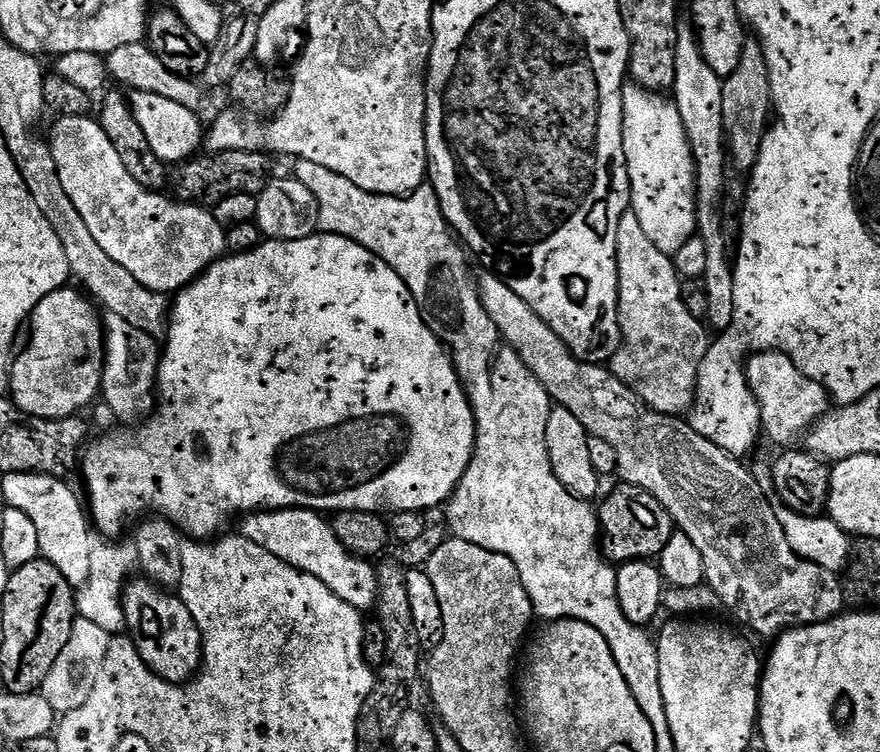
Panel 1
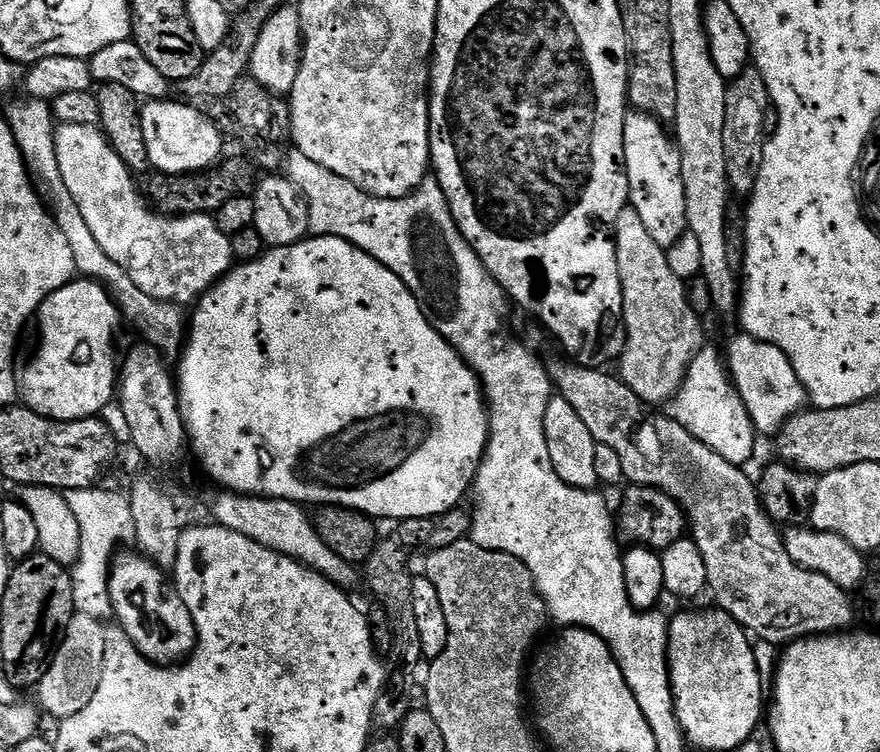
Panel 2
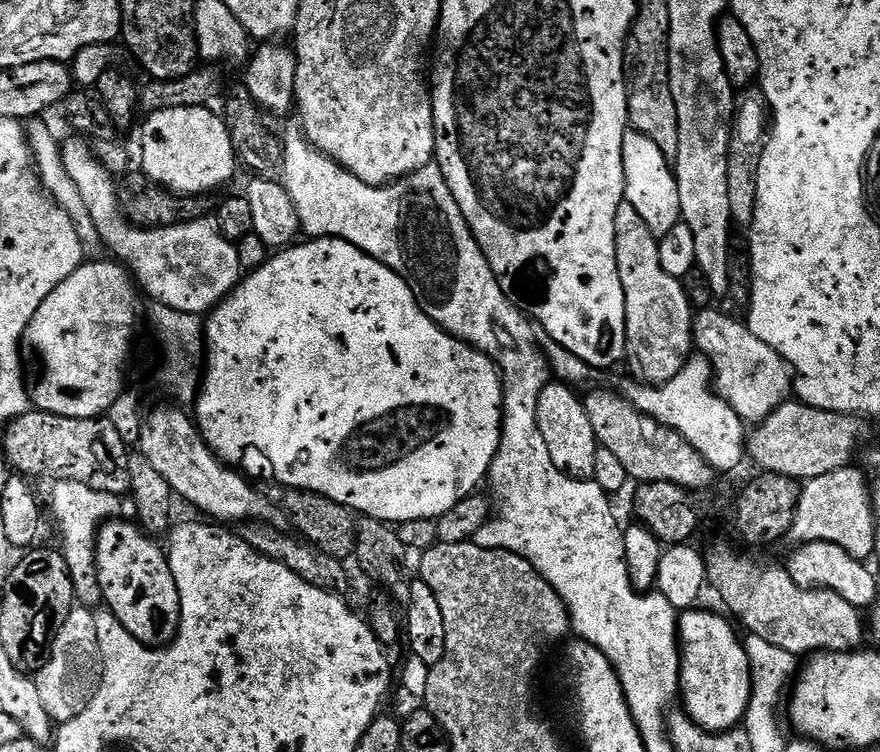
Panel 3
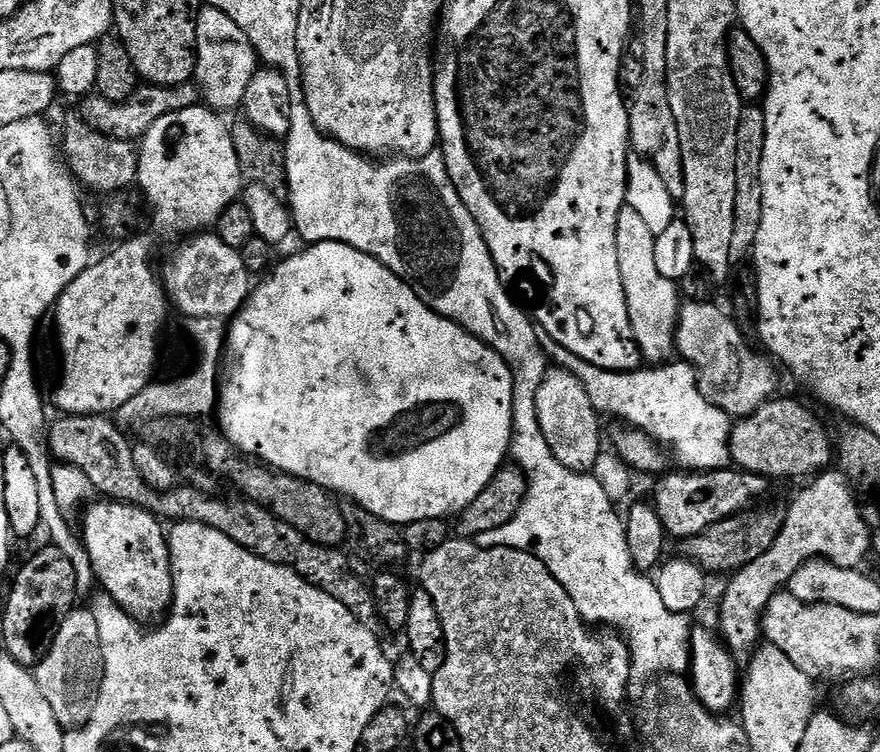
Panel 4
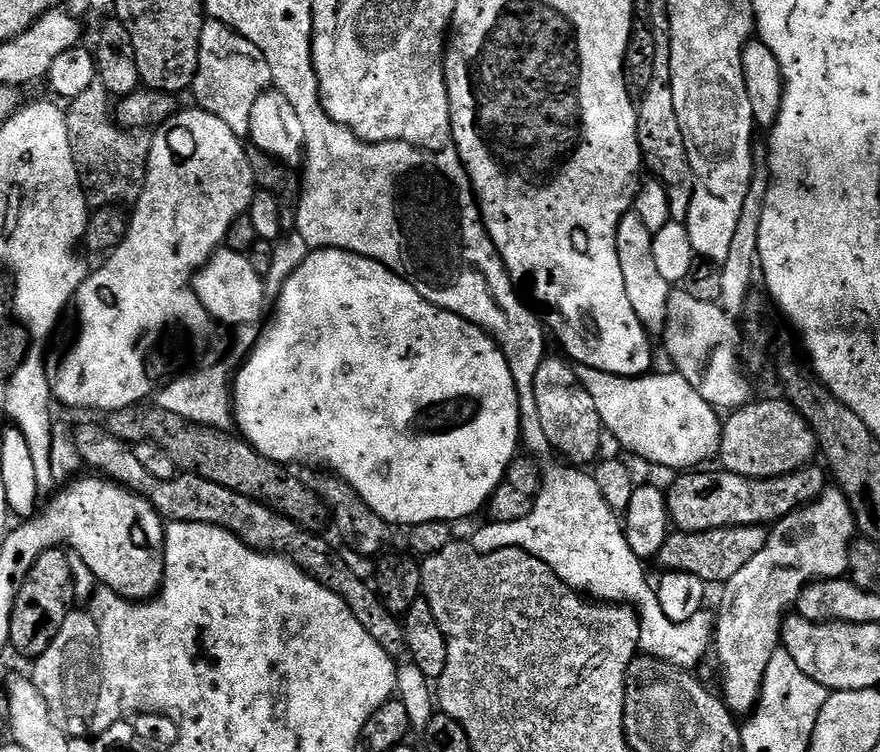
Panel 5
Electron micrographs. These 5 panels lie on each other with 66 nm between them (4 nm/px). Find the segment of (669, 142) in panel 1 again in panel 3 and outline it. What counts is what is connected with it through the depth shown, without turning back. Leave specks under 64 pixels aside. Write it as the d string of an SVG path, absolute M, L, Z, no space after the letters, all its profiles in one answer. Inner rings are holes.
M630 130L624 135L622 142L622 162L624 163L624 194L626 202L630 206L634 206L634 210L638 210L638 214L642 214L642 222L646 222L646 226L650 226L652 233L656 237L664 237L672 230L676 224L681 223L680 215L680 199L678 198L678 182L676 181L675 171L670 167L669 157L662 154L662 150L650 142L650 138L646 138L641 132Z

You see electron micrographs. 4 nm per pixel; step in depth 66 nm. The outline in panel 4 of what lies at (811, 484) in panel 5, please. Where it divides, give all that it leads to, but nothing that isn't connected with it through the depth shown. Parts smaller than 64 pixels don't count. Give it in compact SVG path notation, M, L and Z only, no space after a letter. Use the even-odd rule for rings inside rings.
M676 470L659 477L656 484L654 507L660 514L664 531L677 542L683 542L706 531L710 526L731 516L737 516L749 506L755 505L768 492L769 477L743 470L717 470L693 472Z

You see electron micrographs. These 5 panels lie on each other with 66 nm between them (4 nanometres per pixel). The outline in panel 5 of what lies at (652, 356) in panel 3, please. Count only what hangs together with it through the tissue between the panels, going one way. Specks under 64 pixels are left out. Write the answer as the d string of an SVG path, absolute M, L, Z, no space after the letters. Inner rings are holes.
M636 211L625 212L616 231L616 249L618 262L622 266L622 278L626 282L626 294L630 298L630 306L634 306L634 314L644 323L649 333L663 333L664 324L668 320L670 303L670 283L662 278L661 272L654 262L654 233L642 222Z

